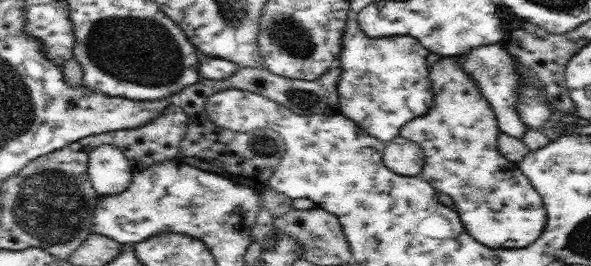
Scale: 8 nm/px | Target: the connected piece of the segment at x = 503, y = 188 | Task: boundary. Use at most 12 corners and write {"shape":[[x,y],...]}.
{"shape":[[457,58],[400,127],[419,175],[490,249],[544,234],[542,196],[498,150],[494,108]]}

